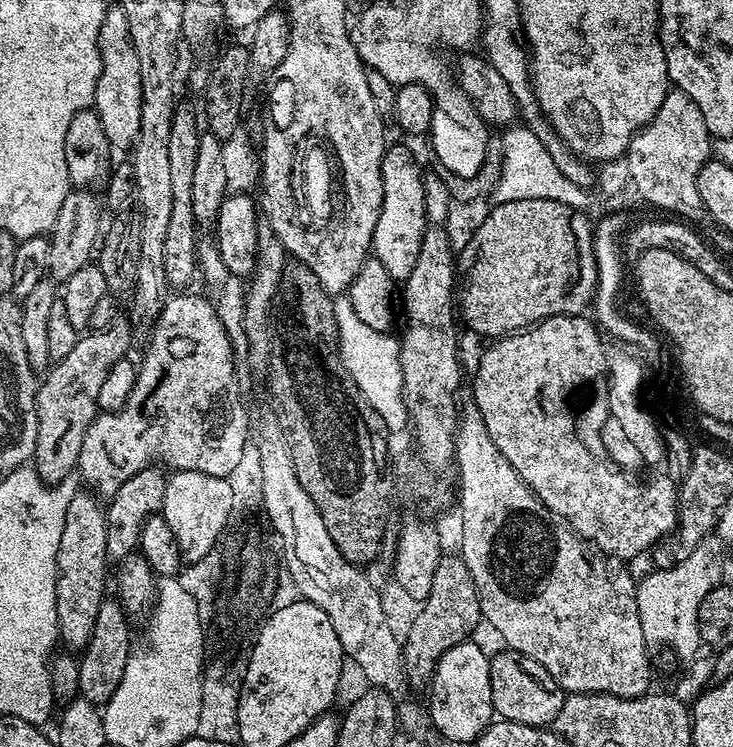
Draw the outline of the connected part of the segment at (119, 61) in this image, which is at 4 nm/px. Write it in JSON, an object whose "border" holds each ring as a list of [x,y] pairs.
{"border":[[[119,6],[109,7],[100,27],[98,41],[102,70],[96,87],[94,111],[106,130],[106,138],[113,149],[131,149],[136,143],[142,126],[142,70],[138,66],[138,54],[126,22],[126,14]]]}

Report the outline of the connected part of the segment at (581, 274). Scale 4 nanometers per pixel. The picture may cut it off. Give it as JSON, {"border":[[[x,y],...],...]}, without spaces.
{"border":[[[529,198],[526,201],[505,202],[492,206],[488,217],[478,227],[469,244],[458,252],[458,312],[464,320],[480,336],[488,338],[503,338],[514,332],[523,332],[524,329],[539,324],[541,320],[550,316],[579,316],[589,311],[596,294],[596,260],[593,244],[593,221],[584,217],[585,213],[579,208],[571,208],[562,202],[546,201],[540,198]]]}

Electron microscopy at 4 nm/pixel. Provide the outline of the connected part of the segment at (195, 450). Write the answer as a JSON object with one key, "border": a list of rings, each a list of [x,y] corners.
{"border":[[[172,294],[165,299],[160,317],[150,329],[152,337],[148,340],[144,361],[139,361],[134,390],[128,395],[128,401],[116,412],[100,412],[86,430],[78,476],[93,484],[88,486],[97,493],[105,492],[105,497],[111,498],[127,479],[143,468],[162,461],[168,440],[176,440],[175,467],[179,471],[194,470],[225,478],[233,475],[231,472],[244,460],[244,447],[247,444],[249,447],[248,412],[240,397],[240,380],[236,377],[237,357],[216,307],[207,295],[180,295],[184,294]]]}

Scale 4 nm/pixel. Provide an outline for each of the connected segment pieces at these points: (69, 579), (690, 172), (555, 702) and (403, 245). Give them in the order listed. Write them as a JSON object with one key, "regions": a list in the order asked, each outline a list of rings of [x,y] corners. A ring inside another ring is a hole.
{"regions":[[[[88,490],[77,491],[66,506],[66,526],[62,526],[62,538],[56,563],[56,609],[58,610],[59,639],[72,648],[88,647],[94,622],[98,618],[98,606],[106,598],[104,575],[108,572],[110,557],[107,552],[107,518],[105,509]]],[[[670,90],[651,123],[640,129],[624,155],[633,189],[664,210],[697,210],[702,206],[697,174],[712,154],[712,137],[701,110],[684,92]]],[[[511,650],[503,651],[490,659],[490,698],[493,713],[501,720],[535,728],[551,725],[558,710],[562,710],[566,695],[564,689],[558,686],[558,682],[554,682],[550,670],[546,670],[546,666],[539,662],[534,662],[534,658],[526,658],[526,654]]],[[[389,143],[384,149],[382,158],[382,210],[378,214],[378,226],[374,226],[370,248],[375,260],[386,266],[386,274],[390,274],[393,280],[403,282],[406,278],[410,278],[410,270],[414,270],[414,262],[418,262],[418,250],[422,250],[422,238],[427,225],[422,167],[420,168],[415,154],[406,145]]]]}

